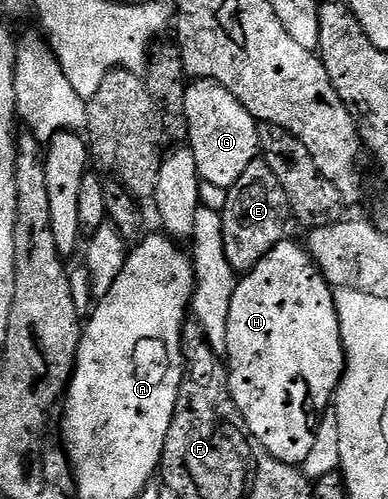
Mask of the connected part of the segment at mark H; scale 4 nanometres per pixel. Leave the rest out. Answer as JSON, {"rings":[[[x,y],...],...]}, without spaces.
{"rings":[[[290,240],[277,243],[256,266],[246,271],[236,281],[233,304],[230,305],[229,310],[229,324],[227,325],[225,365],[231,379],[231,395],[245,420],[245,424],[251,429],[251,435],[277,460],[298,467],[313,449],[317,427],[321,422],[320,416],[325,415],[332,405],[335,392],[339,388],[339,381],[342,380],[343,372],[347,368],[347,353],[343,351],[342,328],[339,323],[338,310],[335,307],[335,290],[328,282],[327,277],[319,270],[319,266],[311,257],[311,251],[306,245],[300,244],[298,246],[297,243],[290,242]]]}

